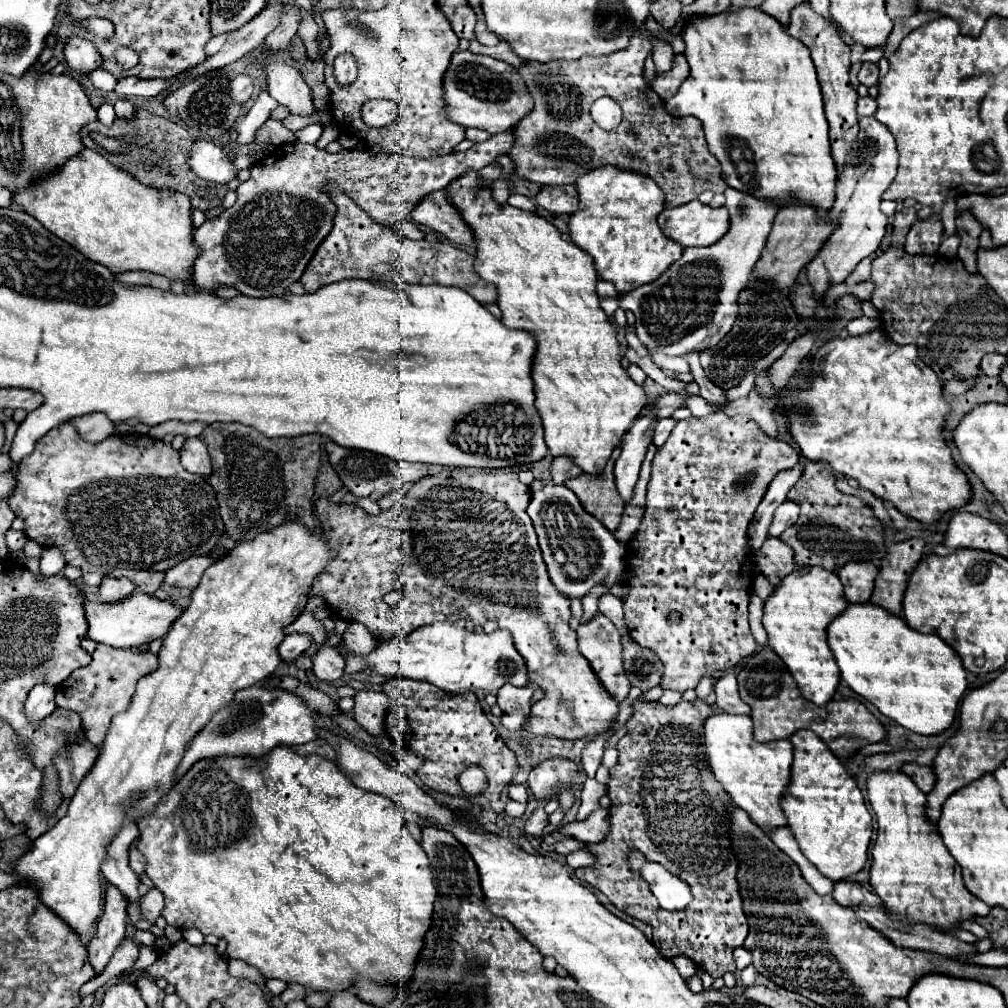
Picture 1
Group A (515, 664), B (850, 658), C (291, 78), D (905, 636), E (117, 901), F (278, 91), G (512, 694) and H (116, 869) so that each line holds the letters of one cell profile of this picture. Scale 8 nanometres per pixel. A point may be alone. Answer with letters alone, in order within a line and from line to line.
A
B D
C F
E
G
H

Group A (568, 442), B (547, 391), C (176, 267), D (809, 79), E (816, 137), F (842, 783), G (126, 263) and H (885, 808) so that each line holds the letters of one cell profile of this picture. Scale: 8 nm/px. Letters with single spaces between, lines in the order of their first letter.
A B
C G
D E
F
H

